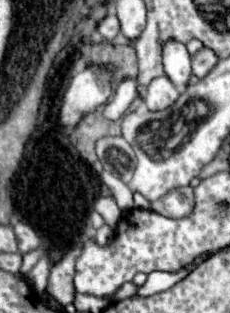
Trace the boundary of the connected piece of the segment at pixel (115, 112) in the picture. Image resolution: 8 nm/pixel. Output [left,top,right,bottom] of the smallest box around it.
[104,81,138,119]

